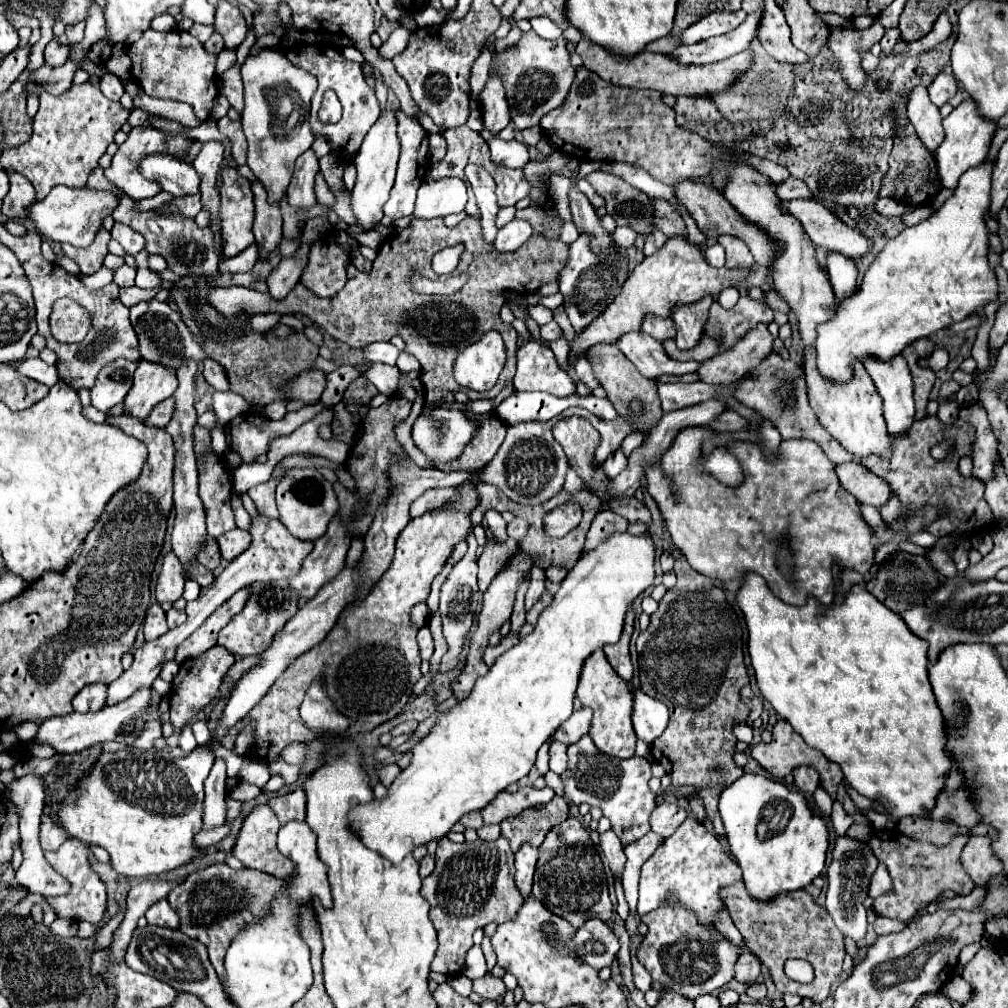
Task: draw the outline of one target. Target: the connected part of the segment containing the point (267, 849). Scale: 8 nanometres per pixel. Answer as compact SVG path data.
M257 805L249 811L249 815L243 819L243 825L239 829L239 835L235 839L235 847L233 847L233 855L245 865L245 867L253 867L259 871L265 871L273 877L279 879L287 879L293 871L295 871L295 863L291 859L287 859L285 855L279 853L275 841L277 841L277 831L279 831L279 821L273 815L273 811L269 809L269 805Z

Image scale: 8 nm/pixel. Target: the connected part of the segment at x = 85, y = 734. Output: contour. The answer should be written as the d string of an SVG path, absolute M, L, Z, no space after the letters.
M145 687L145 689L139 689L137 693L133 693L129 699L125 699L117 705L103 707L95 713L69 713L63 717L49 717L39 725L35 741L39 745L53 747L57 755L73 755L73 753L83 751L85 747L97 745L107 739L131 747L145 729L145 717L149 711L149 703L151 703L151 687Z

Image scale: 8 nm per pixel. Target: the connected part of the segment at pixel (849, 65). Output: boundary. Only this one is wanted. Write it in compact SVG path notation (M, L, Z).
M875 23L865 31L847 29L847 27L831 29L827 47L831 49L837 61L839 67L837 71L853 91L861 91L867 81L867 73L861 67L861 51L869 51L871 45L875 45L881 37L883 37L881 23Z

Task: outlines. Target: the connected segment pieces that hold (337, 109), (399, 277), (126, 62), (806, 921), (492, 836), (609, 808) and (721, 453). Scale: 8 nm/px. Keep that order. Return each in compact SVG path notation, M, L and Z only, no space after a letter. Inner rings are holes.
M323 95L323 103L319 109L321 123L337 123L341 119L341 103L337 95Z
M465 217L455 227L445 227L443 221L411 221L401 233L393 235L387 241L387 249L381 249L379 253L383 259L373 261L373 269L369 273L363 273L359 269L353 269L351 277L351 265L347 267L349 281L347 285L329 299L319 299L315 293L307 291L301 283L293 287L293 291L287 295L287 299L275 301L269 293L259 293L247 287L227 287L227 289L211 289L205 293L205 303L213 307L221 317L253 317L257 313L279 313L279 315L303 315L313 325L319 325L325 329L333 339L343 341L355 349L365 347L373 341L389 341L393 335L401 335L407 343L405 351L415 355L421 363L421 383L425 387L425 405L423 415L429 415L433 409L437 409L437 401L443 401L449 393L463 391L459 383L455 383L451 375L451 367L455 361L455 355L461 347L475 341L483 331L499 331L505 337L507 347L507 365L501 373L497 385L491 391L469 391L465 393L475 399L489 399L497 397L509 379L515 377L517 369L517 333L511 325L503 325L499 319L499 309L503 305L503 293L505 291L525 291L535 293L543 283L559 283L559 275L567 265L569 259L569 245L563 241L551 243L539 243L535 235L519 247L519 251L511 255L497 253L489 243L481 239L481 227L477 217ZM463 243L465 251L461 255L463 273L469 275L463 289L457 291L457 295L441 297L441 295L419 295L411 289L413 277L433 277L431 271L431 257L435 251ZM543 251L551 251L551 259L543 263Z
M125 53L119 57L110 57L107 60L107 63L105 63L105 67L107 67L111 73L115 73L115 75L123 77L123 75L130 73L132 61L127 53Z
M737 883L735 887L727 887L723 891L723 899L727 899L729 915L735 923L735 927L741 931L741 935L747 941L749 951L753 951L771 971L771 979L775 987L781 993L799 995L803 999L811 999L813 1003L823 1003L833 985L839 981L843 957L845 957L845 945L843 935L835 931L835 925L831 923L831 915L827 915L827 909L817 905L811 893L807 891L791 891L789 895L779 895L775 903L755 903L747 895L747 889L743 883ZM787 959L805 959L815 969L815 979L809 985L801 985L791 981L783 973L783 963Z
M483 825L481 829L477 829L477 835L483 841L495 841L501 835L501 827L499 825Z
M583 735L583 739L579 739L575 745L569 745L567 755L569 765L567 771L561 775L561 781L565 785L563 797L575 805L589 803L591 807L599 807L603 815L611 821L611 829L617 833L623 845L643 837L649 831L649 815L655 809L655 793L651 793L647 785L647 781L651 779L649 761L639 755L633 755L625 761L603 755L593 745L589 735Z
M715 449L707 457L705 471L715 475L721 483L725 483L729 487L737 487L743 481L743 471L741 471L737 459L733 459L733 455L725 449Z

